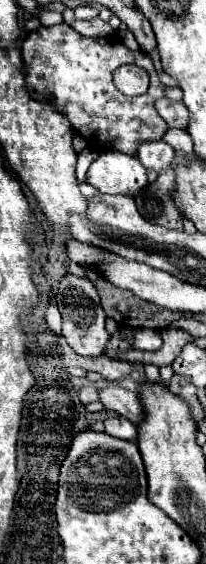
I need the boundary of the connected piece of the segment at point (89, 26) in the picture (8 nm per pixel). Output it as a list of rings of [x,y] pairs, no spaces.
[[[76,19],[74,23],[72,23],[72,27],[76,29],[76,31],[80,31],[82,35],[94,35],[94,37],[102,37],[102,35],[110,35],[114,29],[106,23],[106,21],[102,21],[102,19],[90,19],[90,21],[80,21],[80,19]]]

